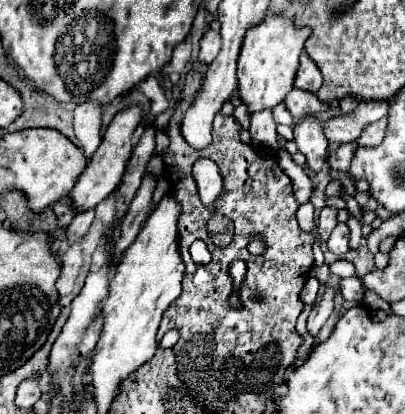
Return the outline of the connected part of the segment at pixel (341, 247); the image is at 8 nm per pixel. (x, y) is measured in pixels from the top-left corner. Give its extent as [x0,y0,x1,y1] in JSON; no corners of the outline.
[328,224,350,256]

